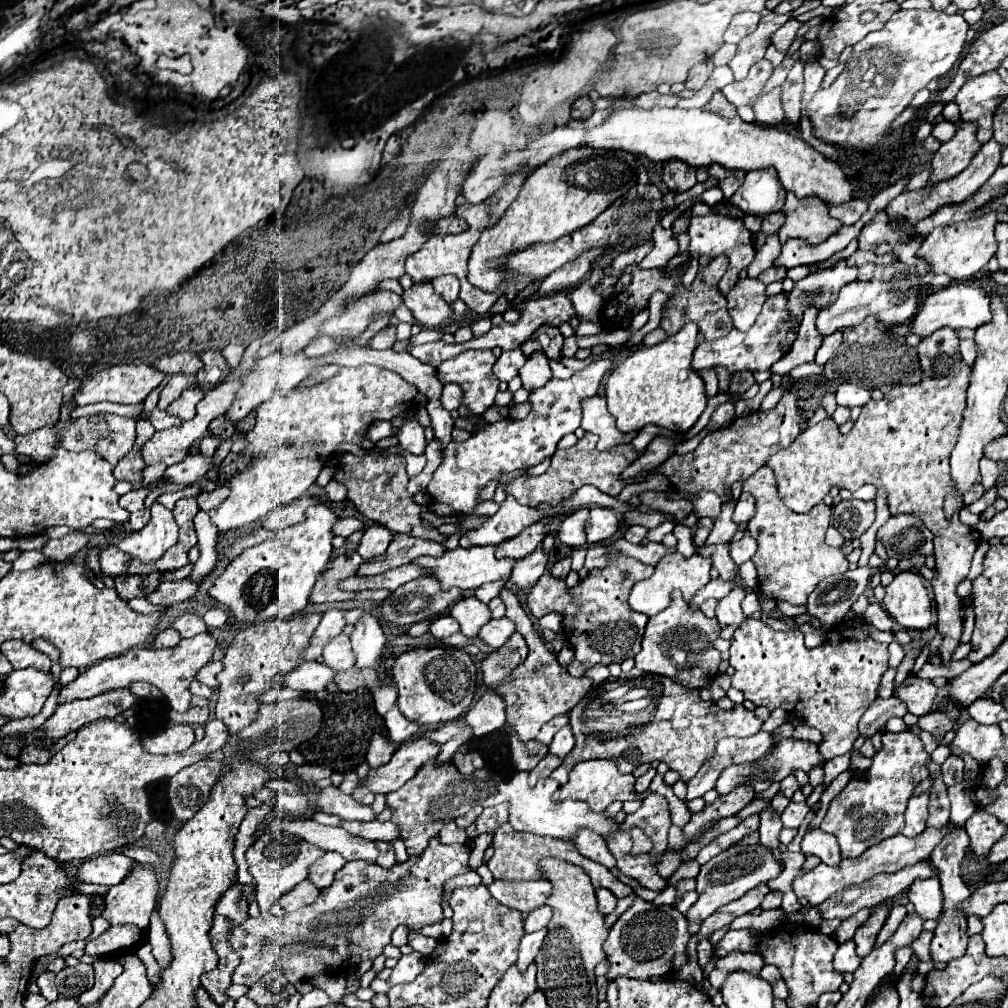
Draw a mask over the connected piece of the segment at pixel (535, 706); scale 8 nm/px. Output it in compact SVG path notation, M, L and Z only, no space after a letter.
M501 589L499 597L503 599L507 613L505 617L511 619L517 625L517 631L525 637L527 645L529 645L529 655L527 659L517 665L517 669L513 671L513 675L509 675L501 687L497 687L497 695L503 699L505 703L505 711L507 711L507 727L511 731L517 733L519 741L531 741L537 737L541 725L545 725L547 721L551 721L557 715L569 713L591 689L591 679L589 677L571 677L567 673L567 667L559 665L557 655L551 653L545 647L545 641L539 637L539 633L535 631L531 619L527 617L527 613L523 611L517 595L511 589Z

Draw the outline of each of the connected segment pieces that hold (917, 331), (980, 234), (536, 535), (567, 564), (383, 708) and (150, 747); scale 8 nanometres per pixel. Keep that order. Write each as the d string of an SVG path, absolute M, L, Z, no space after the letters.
M949 285L933 295L929 295L925 299L925 303L921 305L921 309L917 311L917 317L913 317L911 321L911 333L917 337L929 337L931 333L935 333L941 327L951 327L951 329L961 329L961 327L969 327L969 329L977 329L979 325L987 323L991 319L991 311L989 311L989 291L985 289L977 289L977 287L969 287L969 285Z
M991 211L987 215L979 215L975 219L961 221L949 227L937 227L923 239L917 251L917 257L923 259L927 265L927 271L935 275L945 273L955 281L969 279L971 275L981 271L997 251L995 223L997 223L997 217L995 217L995 211Z
M545 521L529 525L527 529L521 531L521 535L517 535L517 537L513 537L509 541L499 543L497 545L497 557L517 557L517 559L523 559L525 555L529 555L529 553L533 553L537 549L537 545L545 537L545 531L547 531L547 523Z
M563 557L563 559L559 559L559 561L551 567L551 573L553 573L553 577L557 577L557 579L565 579L569 571L571 571L571 557Z
M390 683L379 684L373 692L375 709L379 715L385 715L397 701L397 687Z
M173 725L155 737L143 737L141 745L145 751L153 755L159 755L159 753L165 755L165 753L183 751L191 747L193 741L195 741L195 733L191 725Z

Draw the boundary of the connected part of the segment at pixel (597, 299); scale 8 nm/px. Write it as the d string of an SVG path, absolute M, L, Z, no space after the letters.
M597 267L591 271L591 275L587 279L583 279L573 291L571 291L571 301L573 307L577 311L577 317L581 321L593 321L593 323L601 323L601 305L603 305L603 297L599 293L593 293L593 285L597 285L597 281L601 281L601 269Z

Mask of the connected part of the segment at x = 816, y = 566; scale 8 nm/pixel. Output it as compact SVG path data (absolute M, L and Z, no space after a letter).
M761 467L753 473L743 491L749 491L757 499L757 513L748 522L749 533L757 539L759 549L753 555L753 563L759 573L759 589L771 599L785 599L791 605L805 605L809 593L829 575L845 573L847 559L841 549L833 549L825 545L825 531L831 519L831 507L823 501L815 505L809 513L793 513L783 505L777 493L777 477L773 477L773 469Z

